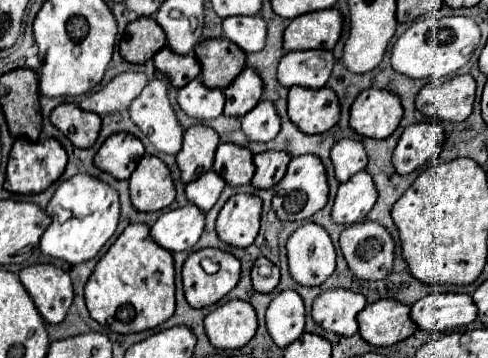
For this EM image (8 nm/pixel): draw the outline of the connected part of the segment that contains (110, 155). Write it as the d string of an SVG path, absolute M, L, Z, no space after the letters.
M116 133L102 143L94 157L94 165L114 179L128 179L142 155L144 145L134 135Z

